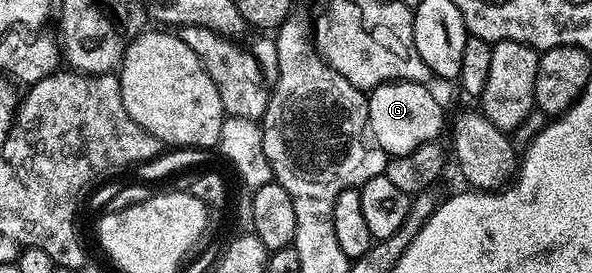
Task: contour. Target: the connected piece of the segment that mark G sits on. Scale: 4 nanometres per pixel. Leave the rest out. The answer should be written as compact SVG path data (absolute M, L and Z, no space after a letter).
M389 81L370 90L368 129L375 142L391 157L409 155L430 141L439 141L443 129L443 109L439 101L427 90L426 84L417 81Z

